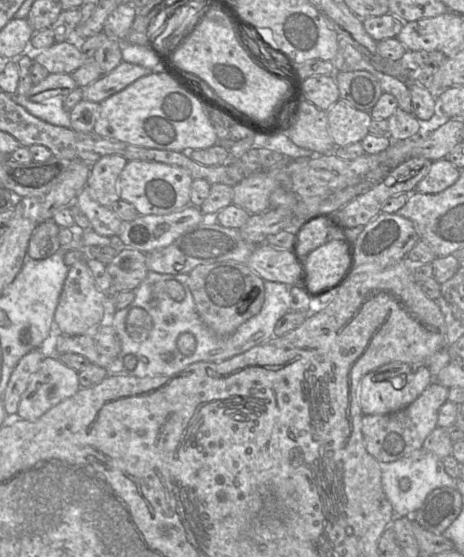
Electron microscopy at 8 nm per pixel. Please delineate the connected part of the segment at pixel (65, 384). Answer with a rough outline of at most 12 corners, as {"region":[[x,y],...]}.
{"region":[[47,354],[21,397],[36,421],[80,389],[78,373]]}

